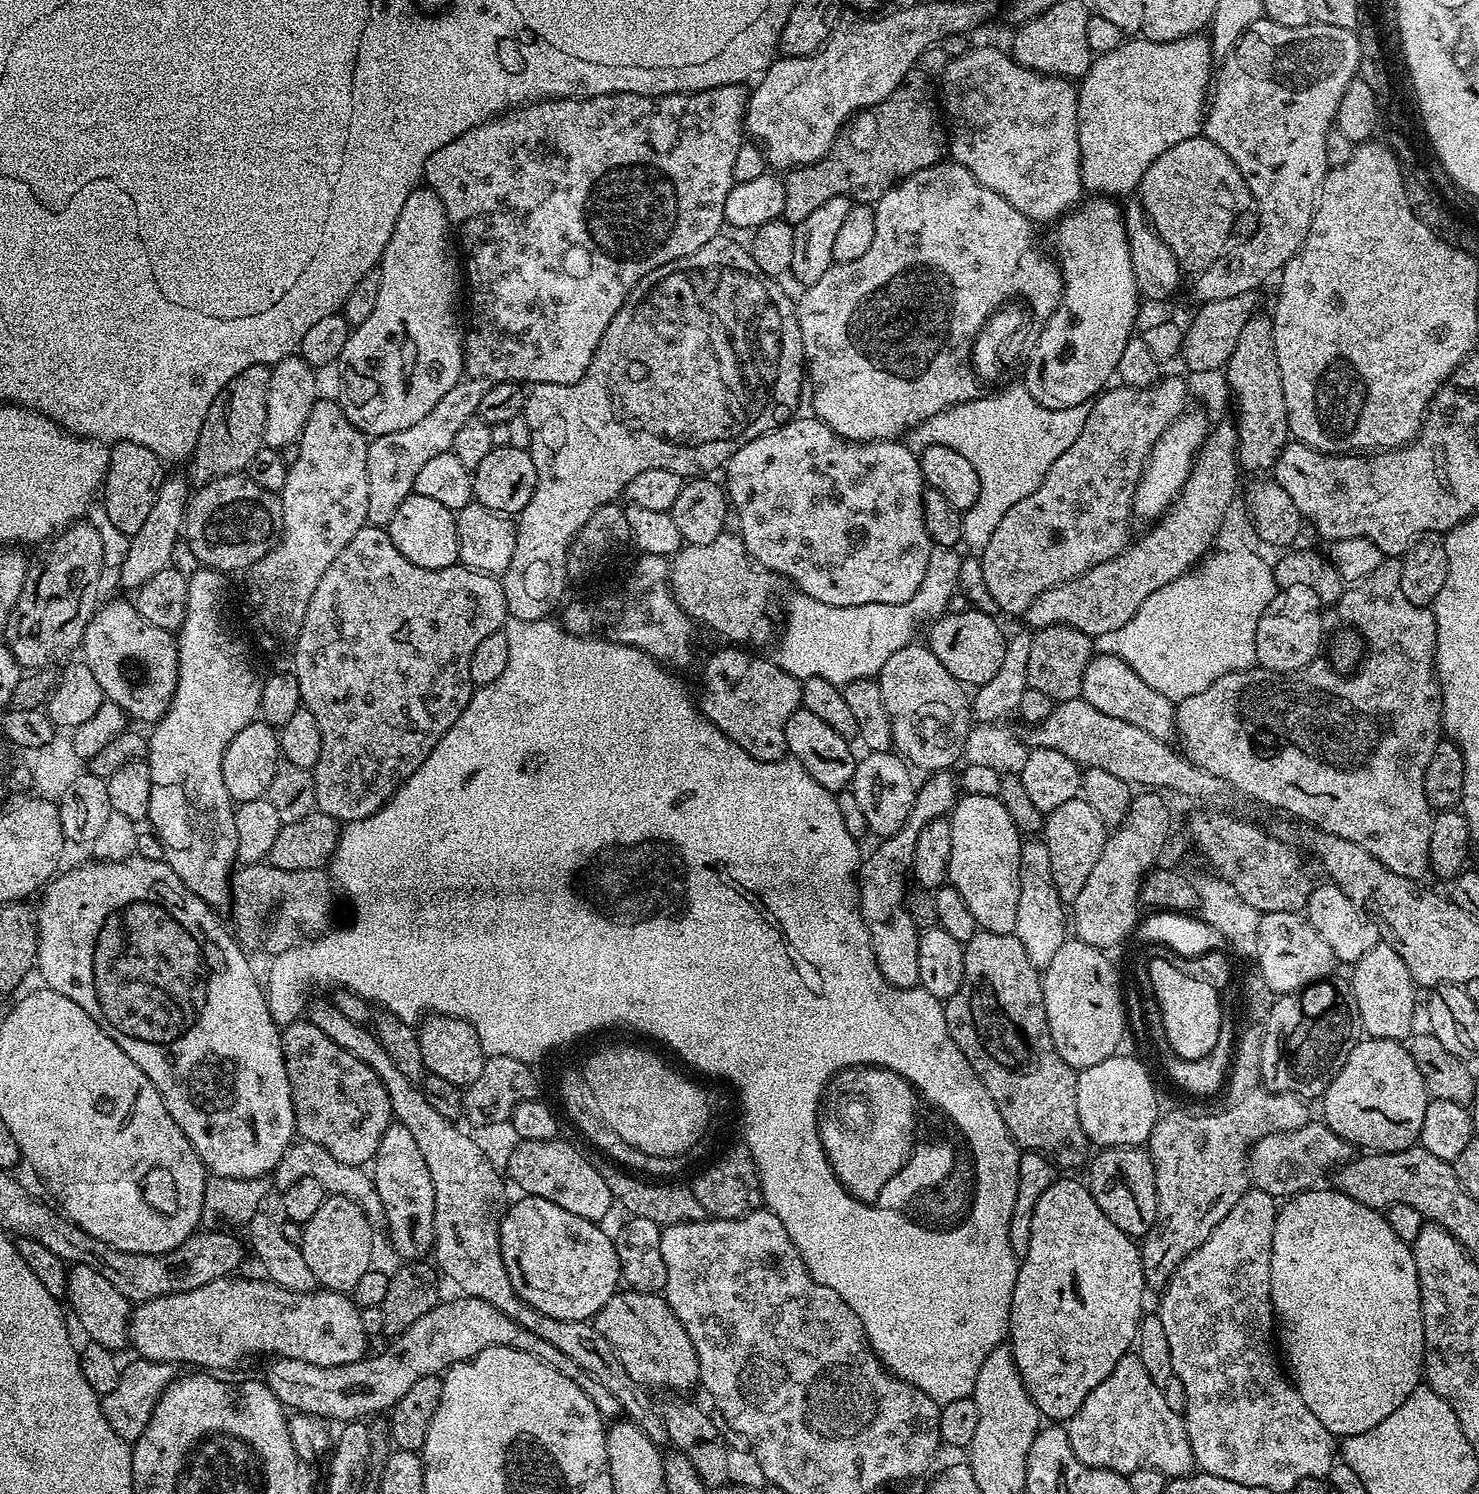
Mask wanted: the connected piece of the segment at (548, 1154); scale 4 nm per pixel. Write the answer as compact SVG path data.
M564 1138L546 1142L519 1141L510 1154L507 1174L523 1195L546 1198L546 1202L554 1202L554 1206L562 1206L562 1210L570 1210L570 1214L578 1214L578 1218L600 1222L614 1208L610 1190L598 1170L594 1170L591 1159L587 1155L584 1157L574 1145L567 1144Z

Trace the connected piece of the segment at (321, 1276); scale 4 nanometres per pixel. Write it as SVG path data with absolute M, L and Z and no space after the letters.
M325 1195L322 1207L314 1213L310 1222L302 1225L304 1233L300 1239L302 1258L314 1274L317 1285L330 1292L351 1293L352 1287L362 1274L373 1267L372 1228L373 1221L366 1218L362 1206L349 1196Z

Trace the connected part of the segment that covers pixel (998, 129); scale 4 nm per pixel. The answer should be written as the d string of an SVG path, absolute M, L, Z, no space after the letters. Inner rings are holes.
M972 46L961 56L951 57L938 80L941 82L938 84L938 96L942 101L943 115L947 117L946 144L955 163L966 166L966 170L970 170L982 186L1006 198L1014 210L1033 222L1055 222L1065 212L1077 207L1082 193L1076 101L1078 88L1071 79L1045 76L1043 72L1023 68L1005 49L1003 52L1000 48Z

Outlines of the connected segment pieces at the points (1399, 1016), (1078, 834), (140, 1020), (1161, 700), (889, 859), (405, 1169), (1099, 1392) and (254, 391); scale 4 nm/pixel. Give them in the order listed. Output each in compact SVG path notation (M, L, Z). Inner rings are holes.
M1383 942L1374 946L1367 954L1351 965L1350 983L1354 1002L1358 1006L1360 1027L1374 1040L1407 1041L1413 1035L1412 1019L1416 1016L1417 985L1412 979L1406 962L1398 958L1397 952Z
M1083 798L1062 802L1062 806L1047 813L1042 839L1046 850L1050 850L1050 874L1061 900L1070 902L1078 898L1082 886L1086 886L1086 878L1090 878L1090 870L1094 870L1094 862L1098 862L1098 854L1102 854L1108 834L1109 829L1104 827L1102 818L1098 818L1090 802Z
M131 855L124 860L106 860L103 862L91 862L92 864L80 864L77 868L72 868L69 872L61 871L59 875L48 881L43 889L42 895L39 897L40 908L35 909L36 913L36 968L45 985L53 988L58 994L62 994L66 998L70 998L70 1002L78 1002L78 1006L82 1006L82 1010L86 1010L86 1014L90 1014L90 1018L94 1018L94 1022L106 1034L110 1034L110 1038L114 1038L114 1042L118 1042L118 1046L122 1050L126 1050L126 1054L130 1054L130 1062L134 1062L134 1066L138 1066L138 1070L142 1070L142 1074L146 1074L146 1078L150 1078L150 1082L154 1082L154 1086L162 1094L162 1102L166 1102L166 1110L170 1114L170 1118L174 1118L174 1122L178 1122L178 1126L182 1130L182 1134L186 1134L186 1138L190 1142L190 1146L194 1146L194 1150L200 1156L200 1160L204 1164L205 1169L212 1176L221 1176L227 1180L259 1180L267 1177L269 1174L275 1173L280 1159L284 1156L284 1151L288 1149L289 1144L293 1143L296 1136L296 1111L294 1110L294 1102L292 1101L292 1091L290 1090L290 1080L286 1074L286 1062L282 1054L282 1035L281 1029L274 1022L274 1018L268 1009L268 998L265 989L256 981L256 976L252 973L252 968L248 965L245 949L234 939L233 933L227 927L220 925L220 920L215 911L208 907L206 902L202 902L202 898L195 896L184 883L178 878L178 874L174 874L174 870L170 865L164 863L163 860L147 860L138 855Z
M1093 655L1082 674L1080 695L1094 706L1094 710L1102 710L1102 714L1110 714L1110 718L1122 718L1122 722L1130 722L1130 726L1138 726L1138 730L1146 730L1146 734L1154 734L1154 738L1171 741L1176 736L1173 701L1158 694L1158 690L1150 690L1150 686L1146 686L1146 682L1142 682L1142 678L1122 662L1122 658Z
M951 771L933 772L928 781L917 787L916 797L908 815L908 821L894 834L883 837L872 853L863 857L858 873L860 890L860 913L870 934L874 958L882 978L895 988L914 988L920 983L918 978L918 942L921 929L910 918L906 897L910 887L906 879L906 866L914 858L914 846L922 826L934 820L947 817L955 808L958 799L958 780Z
M397 1122L388 1125L376 1151L374 1167L378 1198L382 1198L384 1207L383 1223L388 1224L388 1236L392 1239L393 1250L404 1260L428 1256L433 1251L435 1238L434 1183L431 1182L426 1161L406 1126Z
M1129 1350L1125 1356L1118 1358L1118 1366L1110 1370L1106 1382L1094 1386L1094 1390L1086 1394L1086 1402L1082 1402L1072 1419L1067 1421L1066 1427L1074 1454L1091 1468L1109 1468L1112 1472L1125 1474L1139 1468L1153 1468L1169 1478L1186 1476L1193 1471L1194 1461L1184 1417L1170 1410L1170 1402L1166 1402L1163 1387L1150 1378L1146 1366L1142 1366L1142 1358L1138 1358L1135 1351Z
M255 364L242 370L210 402L198 442L194 446L187 475L193 485L209 484L220 476L229 476L235 472L243 473L250 458L258 454L262 447L263 426L266 418L266 390L270 382L271 367L267 364Z

